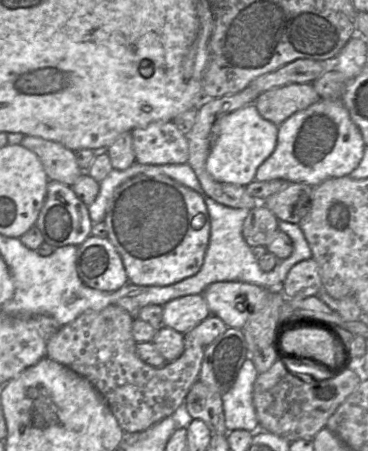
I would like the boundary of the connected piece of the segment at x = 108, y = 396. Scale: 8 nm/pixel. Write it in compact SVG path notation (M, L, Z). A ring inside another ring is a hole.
M116 305L88 311L58 329L47 342L47 357L88 379L101 393L124 432L145 431L162 419L172 416L184 404L195 382L199 380L207 347L228 326L210 314L184 334L182 355L162 367L143 362L136 353L132 324L136 316Z

